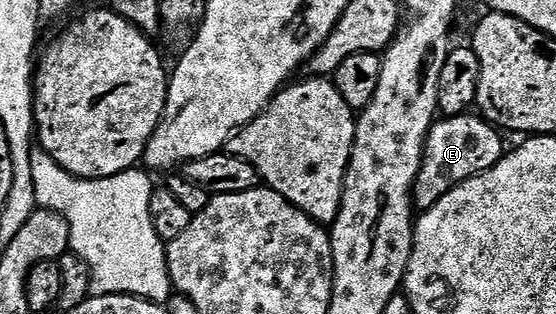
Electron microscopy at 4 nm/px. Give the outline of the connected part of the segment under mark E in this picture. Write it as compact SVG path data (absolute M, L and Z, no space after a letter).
M463 114L460 116L442 116L435 119L430 132L426 135L426 145L422 155L422 165L416 174L414 183L414 207L419 213L427 212L448 190L460 186L474 176L492 170L502 161L503 133L481 115Z

